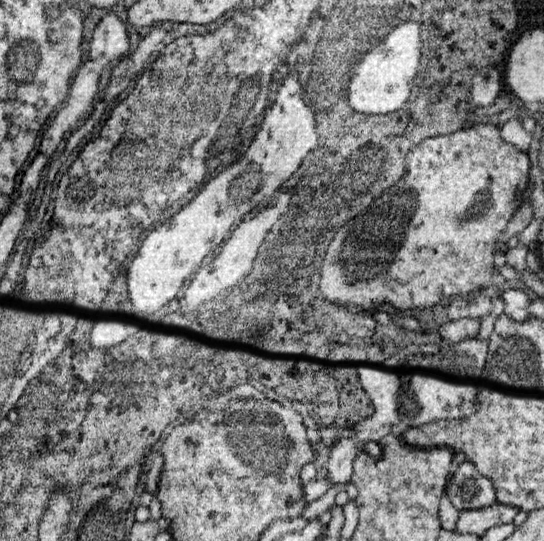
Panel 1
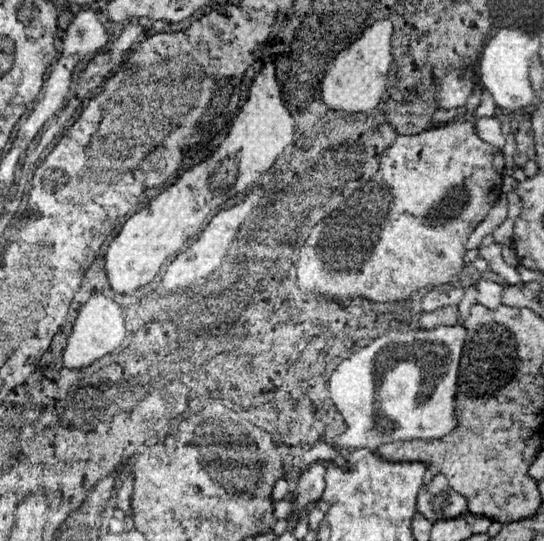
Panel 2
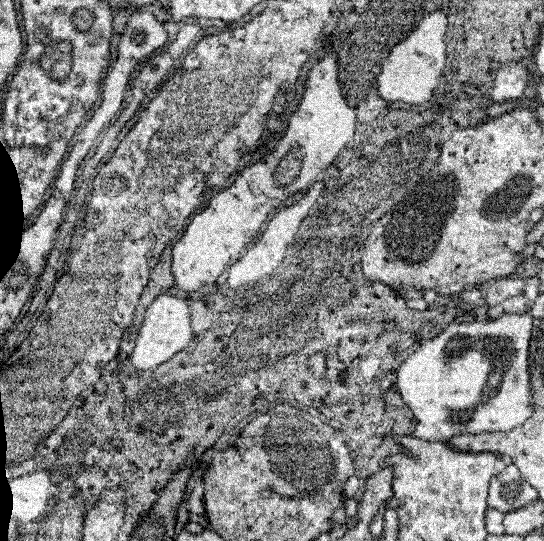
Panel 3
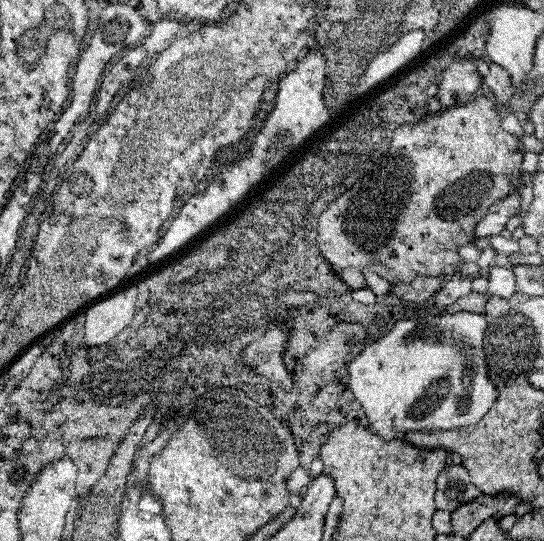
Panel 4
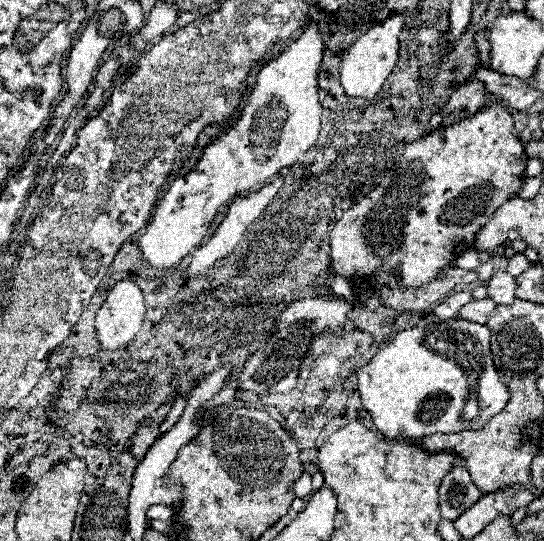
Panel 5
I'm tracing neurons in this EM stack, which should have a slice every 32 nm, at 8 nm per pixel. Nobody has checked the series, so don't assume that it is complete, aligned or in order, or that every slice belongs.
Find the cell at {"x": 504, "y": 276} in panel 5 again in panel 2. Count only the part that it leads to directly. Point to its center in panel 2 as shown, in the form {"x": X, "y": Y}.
{"x": 490, "y": 295}

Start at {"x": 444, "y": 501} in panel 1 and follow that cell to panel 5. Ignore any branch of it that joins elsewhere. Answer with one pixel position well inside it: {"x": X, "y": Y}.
{"x": 447, "y": 530}

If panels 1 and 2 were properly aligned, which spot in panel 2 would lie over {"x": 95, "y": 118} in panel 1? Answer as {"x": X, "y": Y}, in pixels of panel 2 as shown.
{"x": 70, "y": 113}

